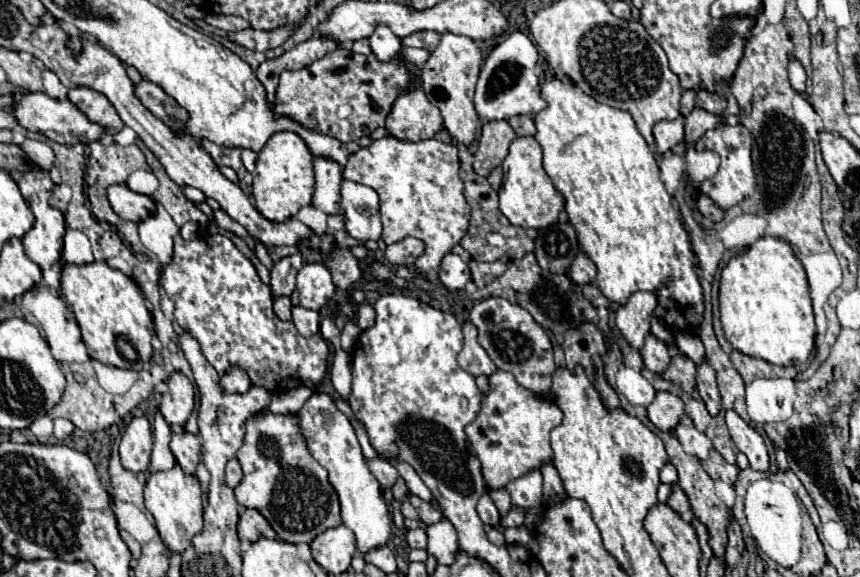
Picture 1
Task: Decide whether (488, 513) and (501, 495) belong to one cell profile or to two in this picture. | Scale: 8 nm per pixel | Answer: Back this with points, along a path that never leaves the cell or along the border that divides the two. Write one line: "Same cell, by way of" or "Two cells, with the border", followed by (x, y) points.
Two cells, with the border (487, 493), (491, 497), (491, 500), (493, 500), (493, 502), (495, 503), (495, 506), (497, 507), (497, 510), (499, 511), (499, 514), (502, 517)

